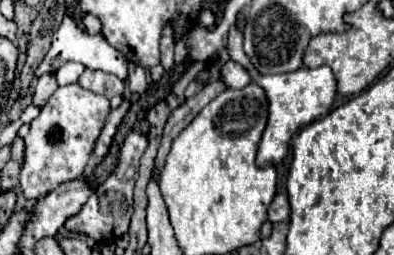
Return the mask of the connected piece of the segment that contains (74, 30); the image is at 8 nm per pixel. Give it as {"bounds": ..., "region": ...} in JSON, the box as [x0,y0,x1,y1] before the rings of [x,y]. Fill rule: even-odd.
{"bounds":[35,16,127,80],"region":[[[65,16],[65,20],[61,22],[61,30],[57,30],[57,32],[53,34],[51,47],[45,55],[45,60],[43,60],[41,64],[39,64],[39,68],[35,70],[35,76],[39,78],[41,74],[47,74],[47,72],[49,72],[49,74],[55,74],[55,72],[57,72],[65,62],[69,62],[69,60],[81,62],[81,64],[85,64],[85,66],[91,68],[91,70],[103,70],[103,72],[109,72],[109,74],[119,76],[121,80],[127,80],[127,60],[125,60],[125,56],[123,56],[117,48],[113,48],[113,46],[105,40],[103,34],[89,36],[89,34],[83,32],[69,16]]]}

